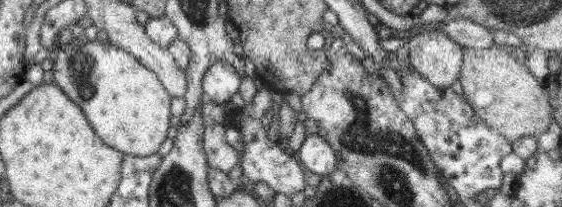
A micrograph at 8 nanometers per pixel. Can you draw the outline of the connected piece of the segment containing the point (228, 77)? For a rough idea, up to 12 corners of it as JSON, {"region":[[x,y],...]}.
{"region":[[229,62],[205,72],[202,94],[226,104],[238,94],[241,77]]}

